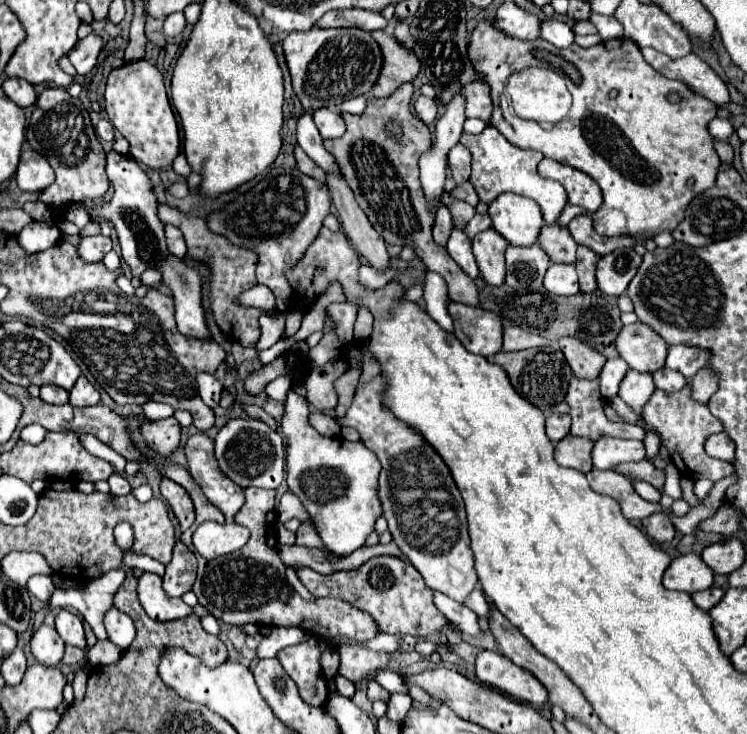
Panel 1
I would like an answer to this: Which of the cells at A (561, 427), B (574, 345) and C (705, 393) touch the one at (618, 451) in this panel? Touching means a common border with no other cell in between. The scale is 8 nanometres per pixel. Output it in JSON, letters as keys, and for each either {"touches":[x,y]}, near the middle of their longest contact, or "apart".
{"A":"apart","B":"apart","C":"apart"}

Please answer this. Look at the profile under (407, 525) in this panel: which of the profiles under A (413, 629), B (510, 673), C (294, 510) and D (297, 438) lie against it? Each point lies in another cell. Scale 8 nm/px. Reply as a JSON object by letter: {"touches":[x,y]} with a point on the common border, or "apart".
{"A":{"touches":[420,575]},"B":"apart","C":"apart","D":{"touches":[378,474]}}

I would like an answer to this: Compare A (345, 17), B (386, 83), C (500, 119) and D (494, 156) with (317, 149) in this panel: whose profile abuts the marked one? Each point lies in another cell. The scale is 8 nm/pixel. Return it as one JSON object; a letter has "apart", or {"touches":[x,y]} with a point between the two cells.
{"A":"apart","B":"apart","C":"apart","D":"apart"}

